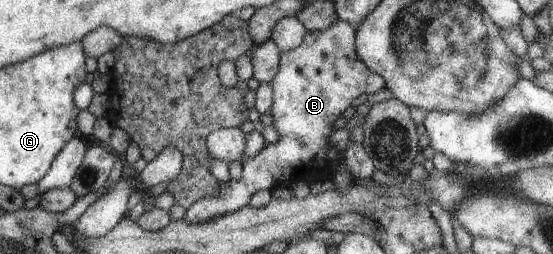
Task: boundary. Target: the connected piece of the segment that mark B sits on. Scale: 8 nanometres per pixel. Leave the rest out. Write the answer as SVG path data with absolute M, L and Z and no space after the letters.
M338 19L326 30L308 31L298 48L282 52L279 72L271 82L274 100L272 110L270 110L273 118L272 126L276 128L279 140L275 144L267 143L267 146L254 158L242 161L242 177L240 179L231 179L230 182L220 183L220 192L216 192L216 196L206 196L192 204L186 211L186 215L183 216L188 224L206 223L214 216L224 216L227 213L238 211L239 208L248 206L252 196L258 190L272 191L274 186L280 182L280 164L282 164L282 182L286 182L296 174L296 170L304 172L308 160L312 160L312 158L324 160L324 156L328 160L328 154L332 152L333 147L331 138L334 135L334 132L330 130L330 124L362 93L373 94L385 88L387 83L383 76L372 72L369 65L364 64L364 61L358 58L354 38L356 38L356 26L348 24L348 21Z

